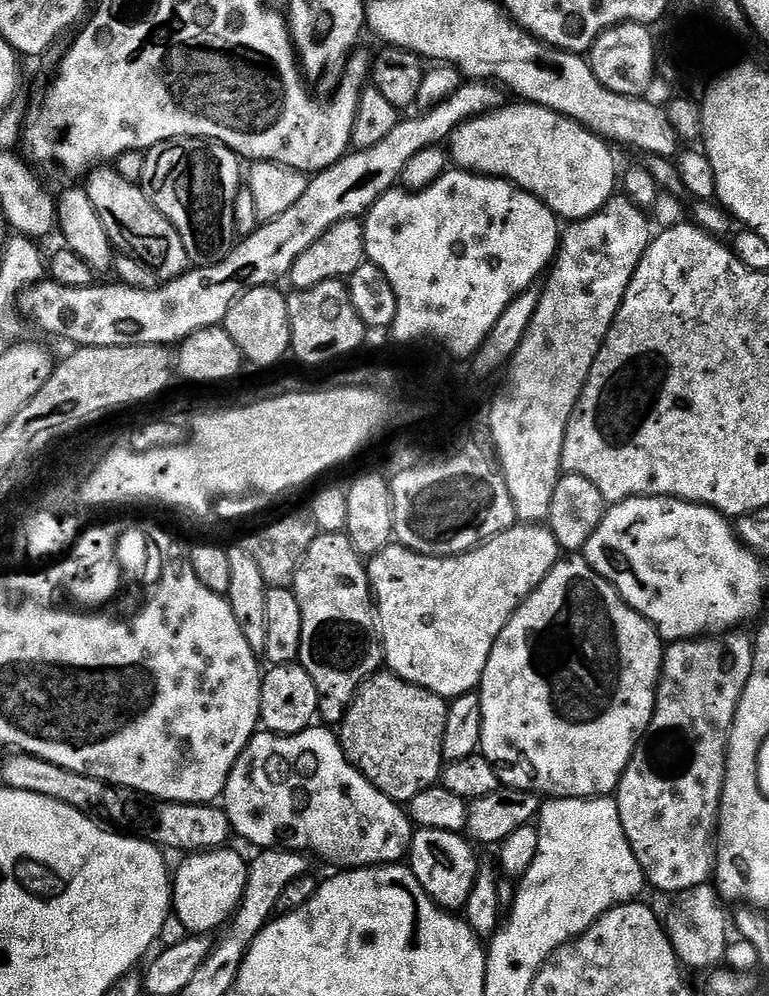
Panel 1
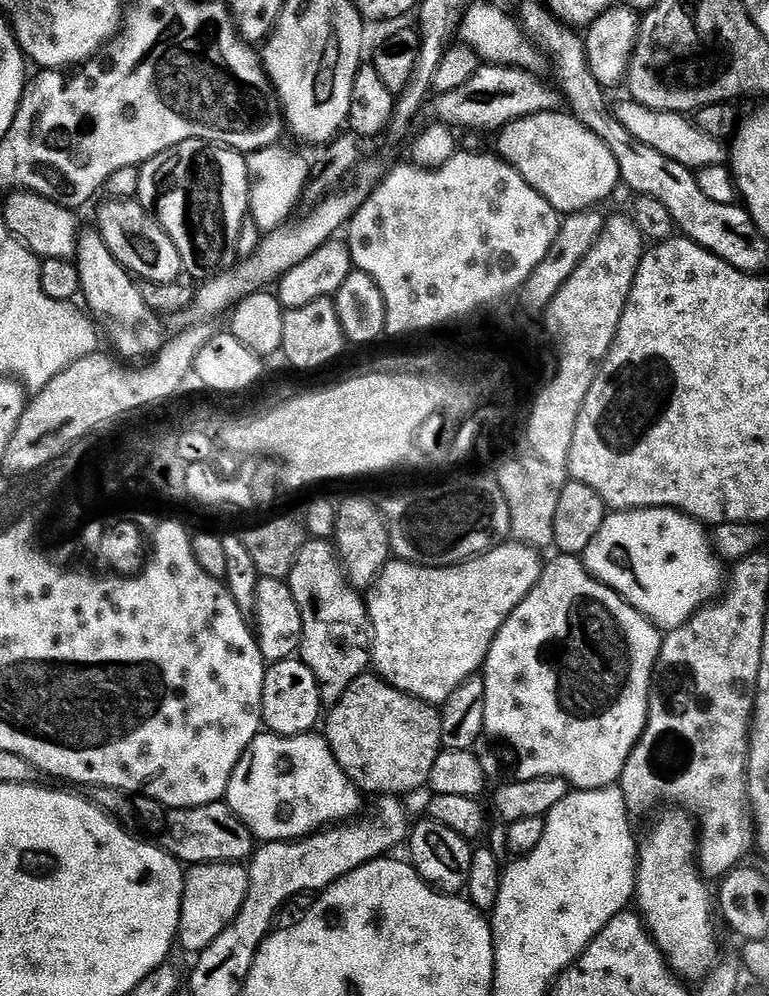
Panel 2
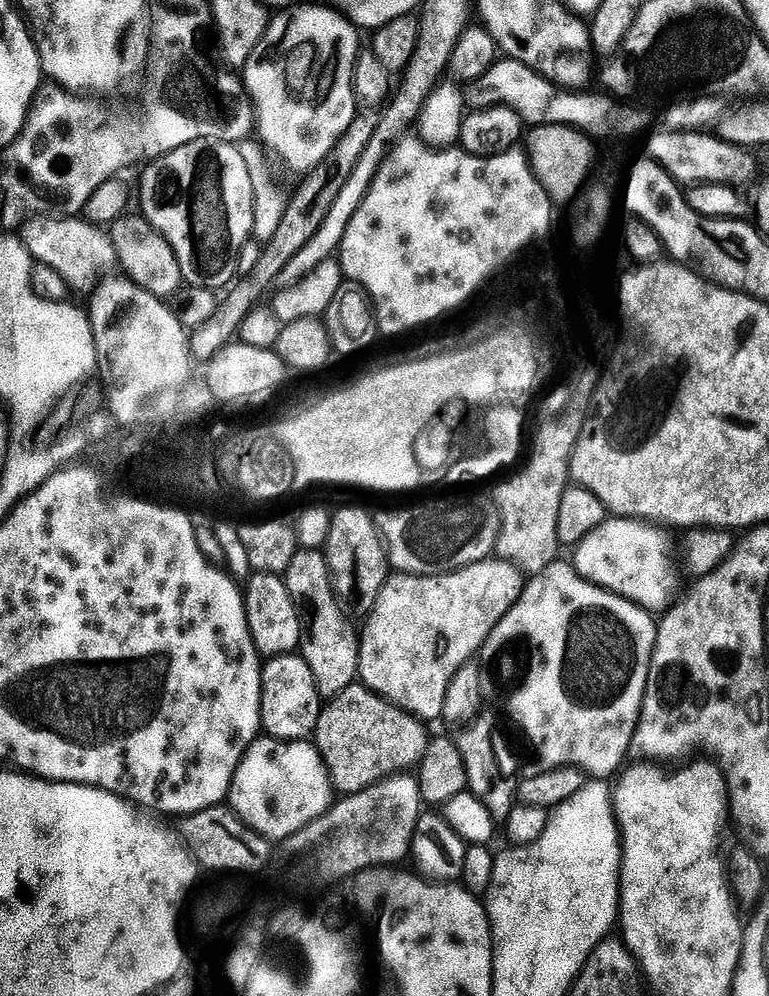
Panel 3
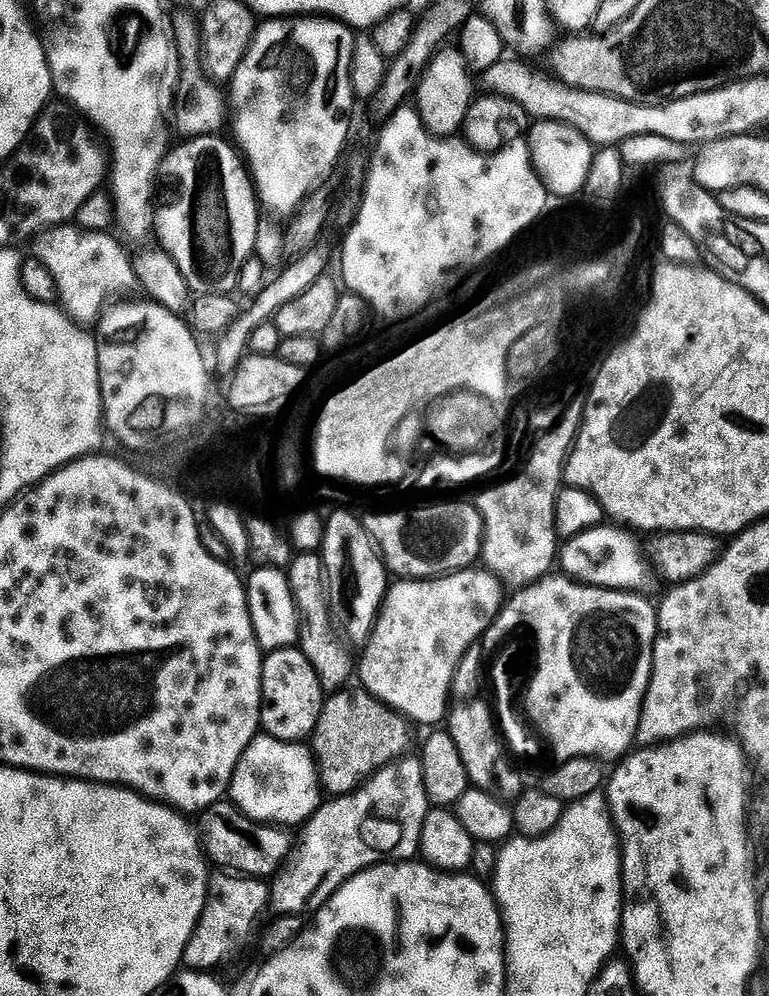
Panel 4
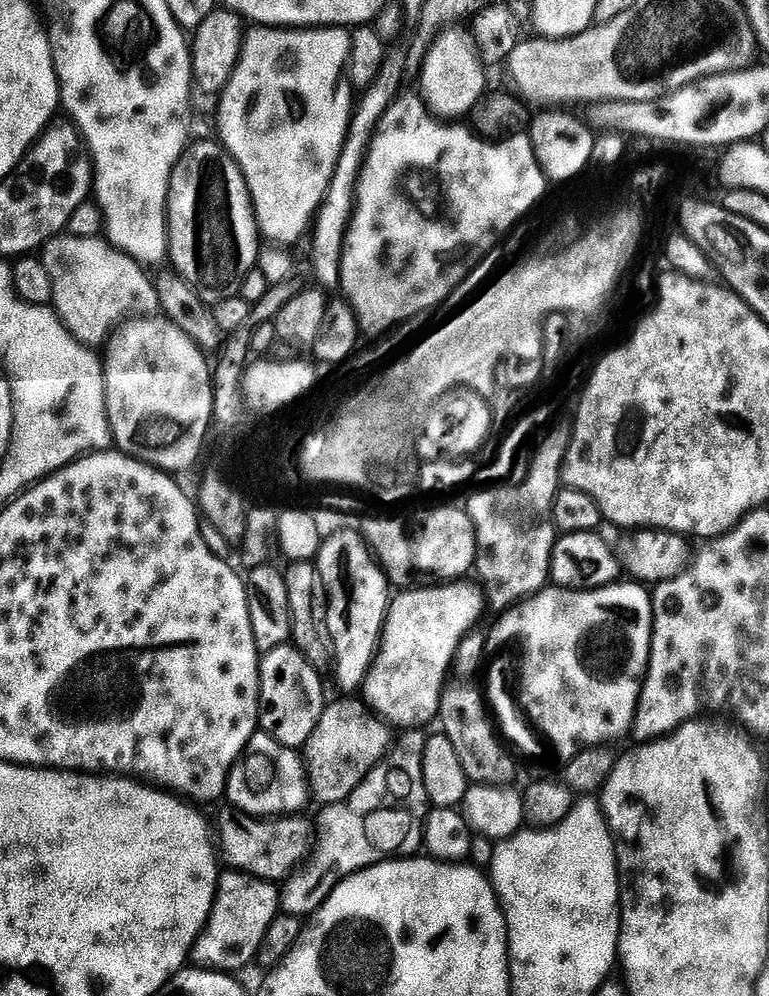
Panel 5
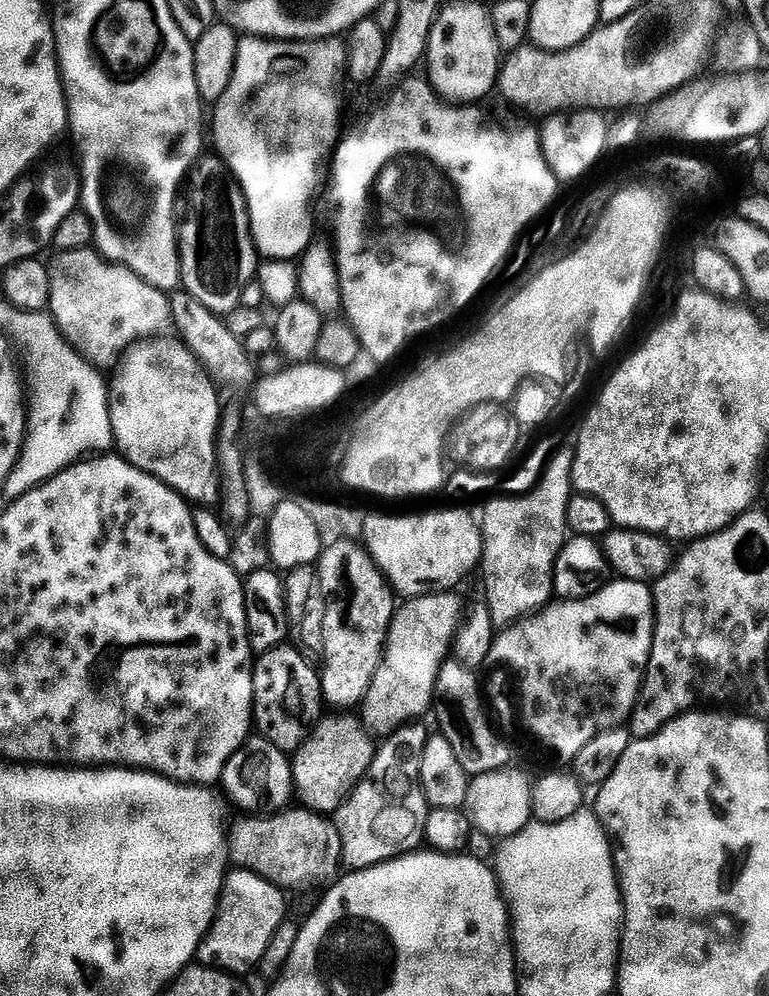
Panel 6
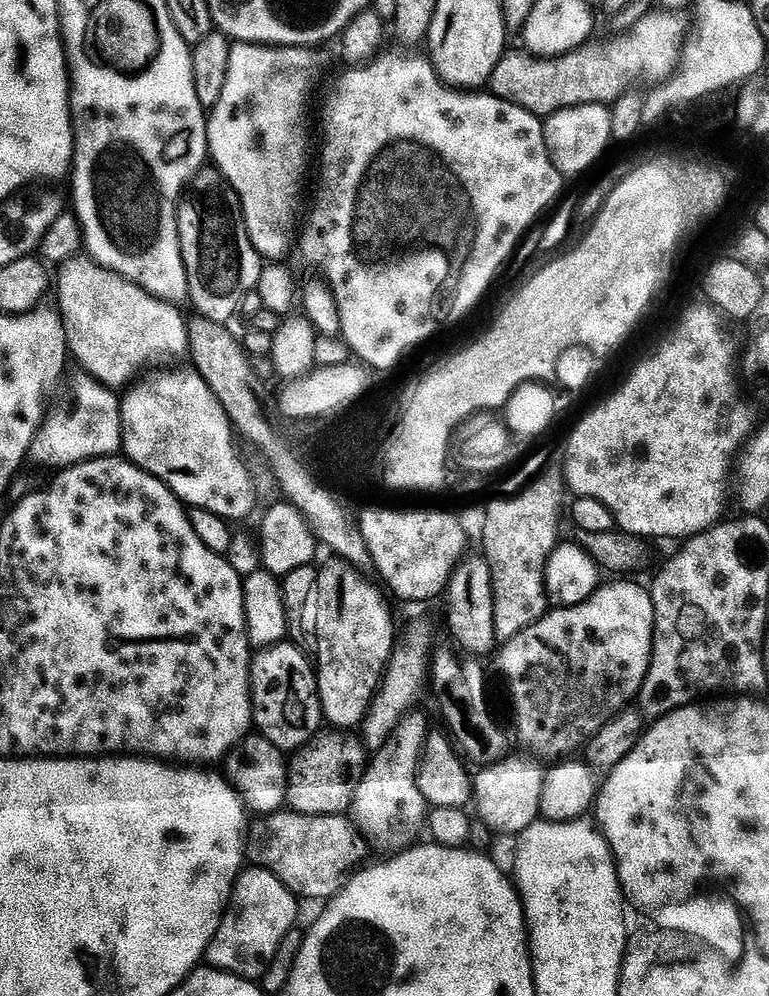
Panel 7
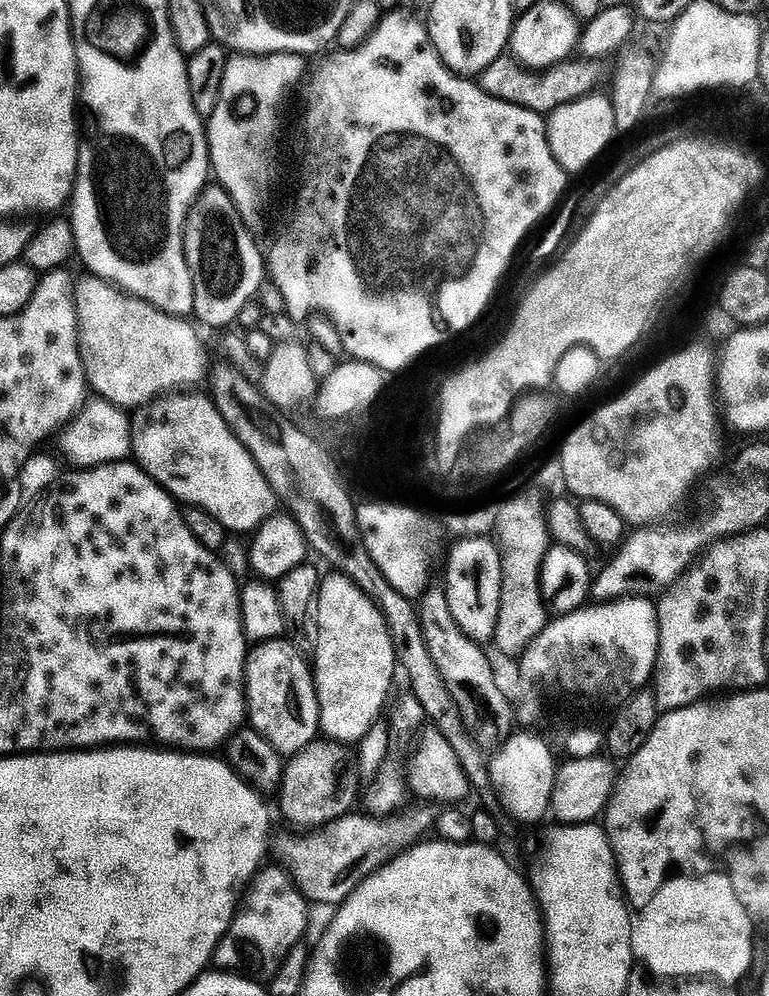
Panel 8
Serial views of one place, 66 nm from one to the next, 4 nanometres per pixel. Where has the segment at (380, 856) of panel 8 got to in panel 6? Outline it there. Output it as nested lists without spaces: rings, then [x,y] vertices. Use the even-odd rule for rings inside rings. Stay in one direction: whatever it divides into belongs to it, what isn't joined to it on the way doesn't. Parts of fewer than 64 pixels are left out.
[[[303,806],[295,807],[272,814],[276,816],[240,814],[233,822],[232,829],[226,832],[228,852],[236,863],[233,865],[266,878],[281,890],[289,890],[306,883],[311,876],[318,875],[327,866],[331,856],[339,857],[342,845],[335,823],[319,812]]]

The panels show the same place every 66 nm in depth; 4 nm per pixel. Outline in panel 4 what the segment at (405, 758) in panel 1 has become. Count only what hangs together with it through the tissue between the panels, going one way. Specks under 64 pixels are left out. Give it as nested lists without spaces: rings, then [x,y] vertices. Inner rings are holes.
[[[356,686],[353,692],[341,690],[333,692],[324,701],[324,709],[318,718],[316,731],[310,737],[310,748],[314,753],[316,767],[320,774],[320,783],[325,793],[332,792],[333,797],[346,796],[356,791],[364,781],[380,771],[387,764],[395,764],[405,755],[408,743],[412,740],[413,729],[409,721],[400,713],[388,707],[382,701]]]

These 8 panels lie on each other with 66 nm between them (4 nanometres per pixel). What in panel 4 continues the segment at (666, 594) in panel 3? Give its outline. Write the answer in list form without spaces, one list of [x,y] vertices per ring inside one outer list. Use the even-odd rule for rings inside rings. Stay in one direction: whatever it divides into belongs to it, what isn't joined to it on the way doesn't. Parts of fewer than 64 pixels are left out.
[[[620,526],[608,527],[591,528],[563,545],[558,556],[559,563],[561,565],[564,563],[563,575],[585,586],[639,593],[644,590],[640,588],[648,584],[649,557],[648,560],[644,557],[644,552],[640,549],[639,542],[632,537],[635,535],[631,531]]]

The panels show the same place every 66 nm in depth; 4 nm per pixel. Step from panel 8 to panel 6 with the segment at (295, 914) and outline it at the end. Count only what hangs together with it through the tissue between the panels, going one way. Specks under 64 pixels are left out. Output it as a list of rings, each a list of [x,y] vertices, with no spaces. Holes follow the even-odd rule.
[[[232,870],[224,877],[216,917],[204,941],[196,951],[195,959],[205,968],[214,968],[229,974],[248,972],[268,952],[280,923],[284,920],[285,893],[277,884],[271,884],[253,872]]]

